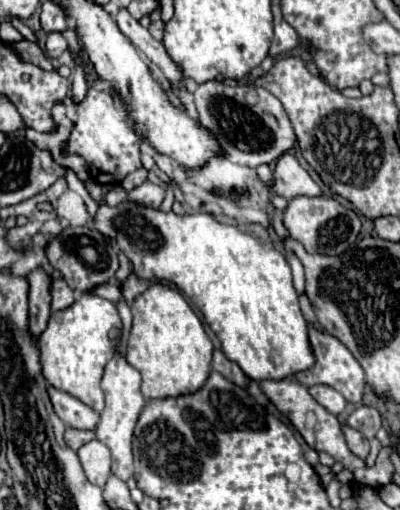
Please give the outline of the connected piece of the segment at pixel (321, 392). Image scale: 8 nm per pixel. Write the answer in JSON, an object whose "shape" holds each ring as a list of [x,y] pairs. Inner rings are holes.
{"shape":[[[310,386],[310,394],[318,404],[322,404],[334,416],[340,416],[346,408],[346,398],[330,386]]]}

